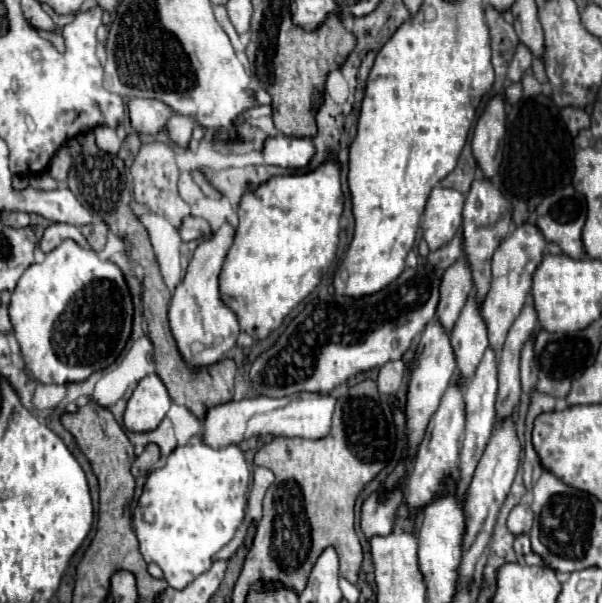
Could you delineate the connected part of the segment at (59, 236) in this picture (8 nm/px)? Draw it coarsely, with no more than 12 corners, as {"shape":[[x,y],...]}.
{"shape":[[50,224],[40,248],[50,252],[66,238],[80,246],[88,246],[78,226]]}

